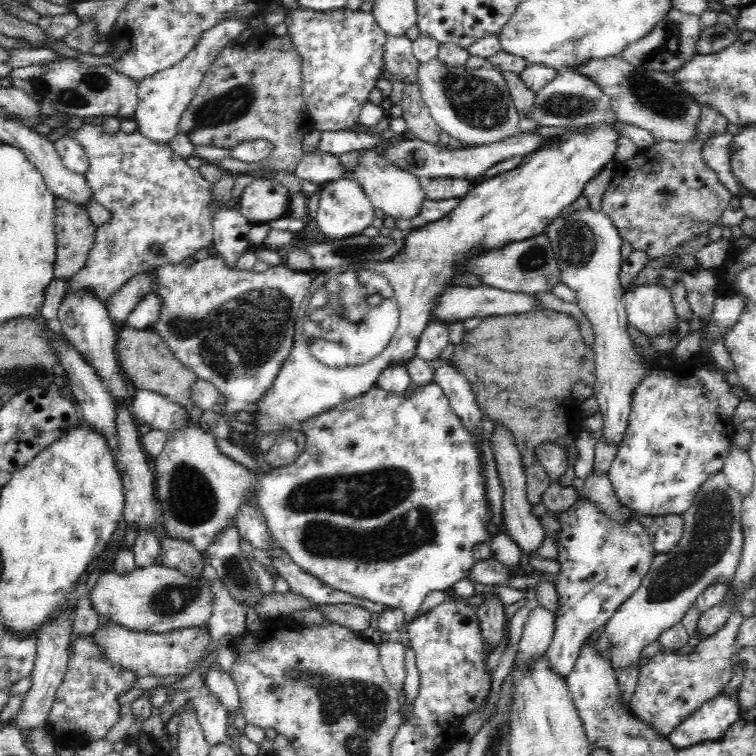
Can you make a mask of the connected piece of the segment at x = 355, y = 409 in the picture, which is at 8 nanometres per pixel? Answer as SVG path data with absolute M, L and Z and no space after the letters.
M437 383L420 386L412 394L412 398L398 398L396 393L384 392L384 389L372 387L359 397L343 401L329 411L310 417L298 428L306 437L304 452L292 464L274 467L270 472L261 471L260 468L252 472L243 464L238 464L220 453L214 436L203 432L198 425L188 424L187 427L180 428L180 431L165 432L167 441L158 458L154 460L156 472L153 472L153 476L156 476L157 502L164 513L163 532L169 538L189 542L196 550L205 552L226 527L234 525L237 528L239 508L250 503L261 510L272 538L302 570L315 576L320 582L328 584L329 587L348 593L354 598L370 600L376 604L380 602L391 608L401 608L404 611L404 622L402 622L402 628L398 628L396 637L404 649L411 649L408 627L420 610L426 594L434 590L450 588L452 584L466 577L468 570L474 566L475 562L472 548L475 548L476 544L488 543L490 540L490 534L486 532L486 524L490 524L491 510L488 509L488 500L484 497L486 487L484 487L482 461L480 461L480 450L476 447L474 435L460 423L460 416L452 411L447 396Z

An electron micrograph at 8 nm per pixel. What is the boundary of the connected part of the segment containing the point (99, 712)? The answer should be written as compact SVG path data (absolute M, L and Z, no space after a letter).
M92 634L76 639L73 645L74 651L69 654L64 678L48 714L47 730L56 744L77 748L88 741L102 739L119 720L121 710L118 698L130 690L136 675L104 661Z

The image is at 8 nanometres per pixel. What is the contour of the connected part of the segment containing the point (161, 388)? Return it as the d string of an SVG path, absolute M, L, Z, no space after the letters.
M125 324L119 326L115 351L121 373L127 376L137 389L146 389L162 394L168 400L181 404L188 410L194 408L188 390L199 378L194 372L183 366L165 340L156 332L136 330Z

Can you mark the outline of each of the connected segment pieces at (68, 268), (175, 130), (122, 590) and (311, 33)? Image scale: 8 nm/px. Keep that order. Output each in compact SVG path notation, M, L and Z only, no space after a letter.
M55 196L54 208L57 237L54 279L66 282L84 267L95 240L96 225L86 208L77 206L71 200Z
M220 20L211 29L204 31L200 42L194 45L178 64L172 64L171 67L162 69L151 77L146 77L137 88L138 104L131 117L136 122L136 130L140 131L146 139L152 140L152 143L169 146L171 140L179 133L182 113L193 99L208 64L220 54L228 40L236 37L246 28L246 22L248 20Z
M164 565L134 568L128 575L118 575L116 571L105 572L99 575L90 597L93 609L102 619L109 619L119 623L120 627L138 632L164 633L200 627L212 616L211 582L203 574L186 576Z
M344 7L338 10L331 10L328 12L316 12L309 9L290 9L285 8L286 19L285 24L287 27L287 35L294 43L294 46L297 48L297 51L301 54L303 58L302 67L302 96L305 100L306 111L308 112L309 117L313 120L313 124L316 130L328 130L335 131L346 128L350 128L350 126L354 126L356 122L359 122L359 114L361 113L362 107L365 102L368 102L368 96L370 91L376 87L376 82L382 77L386 78L385 75L382 75L382 70L385 72L385 64L384 64L384 47L386 45L387 35L380 29L376 19L374 18L373 13L366 13L361 10L353 11L348 7Z

